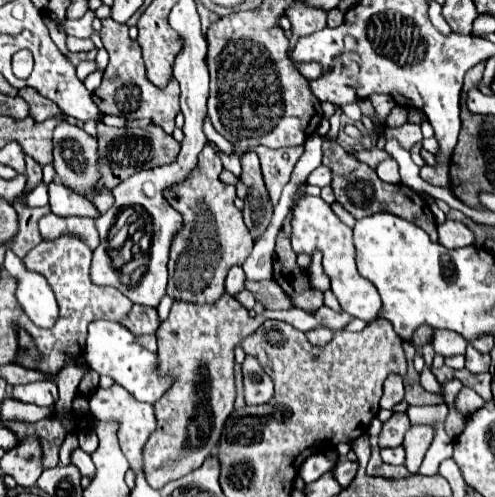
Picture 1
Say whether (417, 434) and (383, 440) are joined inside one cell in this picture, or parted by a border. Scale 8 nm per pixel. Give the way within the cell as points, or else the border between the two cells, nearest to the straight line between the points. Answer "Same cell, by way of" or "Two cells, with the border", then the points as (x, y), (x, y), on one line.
Two cells, with the border (402, 446), (405, 434), (408, 432), (408, 429), (411, 427), (411, 424)

